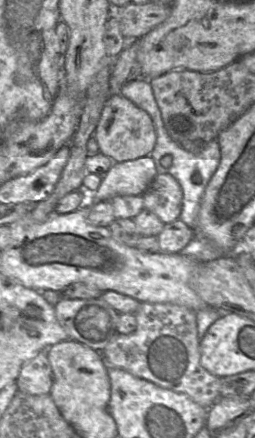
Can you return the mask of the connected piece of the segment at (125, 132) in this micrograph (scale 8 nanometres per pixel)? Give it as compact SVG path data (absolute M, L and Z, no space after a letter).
M119 92L111 94L106 100L93 136L100 153L115 163L148 156L156 143L156 132L151 117Z

